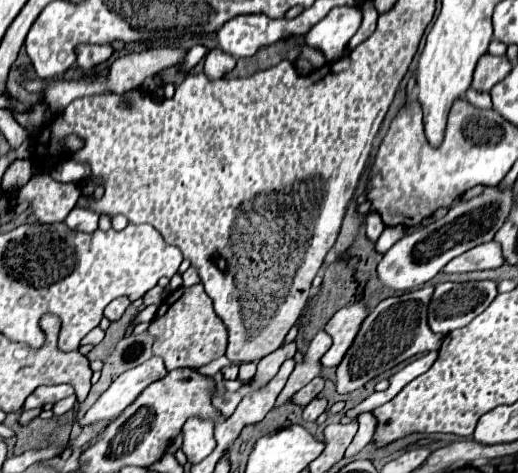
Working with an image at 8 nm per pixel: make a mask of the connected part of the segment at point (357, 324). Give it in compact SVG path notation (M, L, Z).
M357 301L353 305L339 309L329 319L329 323L325 325L325 331L331 335L333 345L321 359L323 367L337 367L341 363L341 359L345 357L345 351L351 347L353 339L357 337L357 331L361 329L365 315L369 315L369 309L365 307L363 301Z

